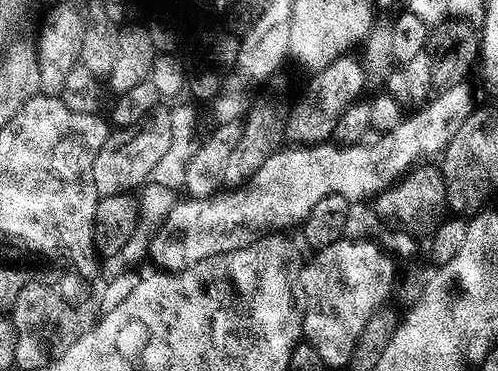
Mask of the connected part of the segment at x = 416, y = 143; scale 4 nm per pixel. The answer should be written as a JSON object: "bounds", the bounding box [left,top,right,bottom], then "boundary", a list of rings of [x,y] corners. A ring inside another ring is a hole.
{"bounds":[148,81,475,272],"boundary":[[[459,81],[451,84],[441,94],[438,92],[432,96],[417,109],[417,112],[406,114],[399,125],[395,125],[395,129],[382,133],[379,141],[371,144],[359,142],[335,147],[330,144],[331,142],[324,141],[318,145],[285,145],[282,151],[274,150],[266,154],[257,172],[244,183],[232,189],[221,189],[225,191],[219,192],[218,195],[185,197],[182,203],[181,200],[174,202],[149,241],[148,258],[153,258],[161,266],[158,268],[162,272],[182,271],[183,268],[193,265],[195,261],[201,261],[212,255],[225,255],[228,251],[246,246],[250,242],[249,234],[252,231],[265,231],[268,227],[289,227],[292,223],[293,226],[300,224],[305,215],[311,213],[311,209],[315,209],[319,201],[323,201],[323,197],[338,195],[350,201],[365,198],[368,200],[376,196],[382,187],[390,182],[391,169],[398,161],[401,165],[407,163],[412,166],[418,162],[417,157],[421,155],[429,155],[433,158],[440,156],[450,144],[452,137],[455,137],[460,125],[474,109],[475,102],[473,103],[470,87],[465,82]]]}

